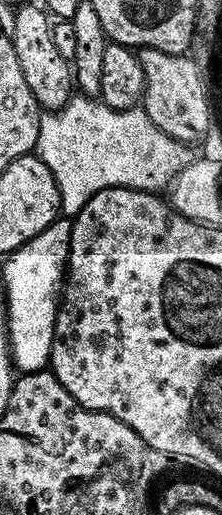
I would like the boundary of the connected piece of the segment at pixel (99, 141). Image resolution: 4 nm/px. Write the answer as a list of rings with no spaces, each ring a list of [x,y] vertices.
[[[82,93],[72,94],[69,102],[60,111],[46,112],[39,120],[39,136],[35,151],[39,160],[49,165],[49,173],[53,173],[53,181],[57,181],[59,190],[59,209],[64,216],[74,217],[101,189],[106,187],[132,187],[138,191],[152,193],[162,192],[162,187],[174,183],[176,175],[189,162],[188,144],[169,137],[153,121],[149,121],[146,111],[132,109],[114,111]]]

